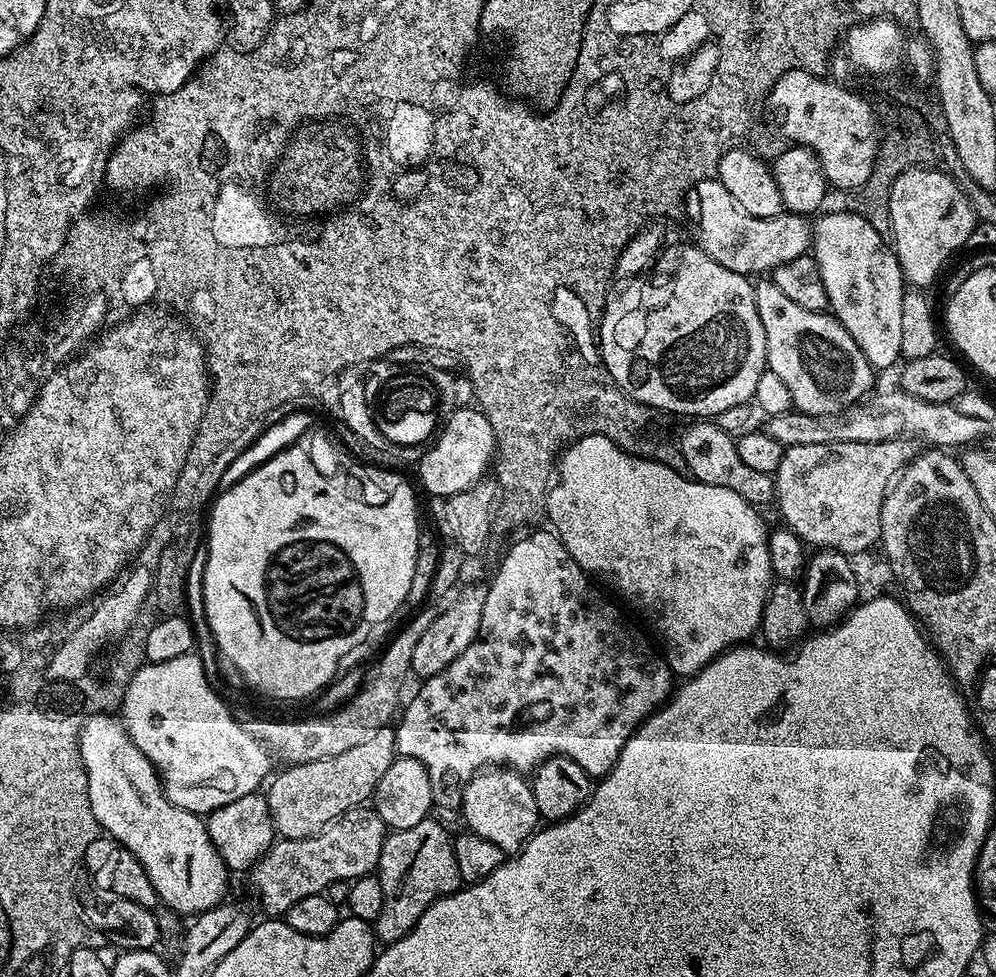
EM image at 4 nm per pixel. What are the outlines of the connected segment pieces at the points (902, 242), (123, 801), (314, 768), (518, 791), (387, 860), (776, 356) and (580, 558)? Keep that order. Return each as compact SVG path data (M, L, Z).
M936 166L911 167L898 177L890 190L889 216L892 223L890 244L905 281L916 290L927 289L927 284L935 282L944 263L967 245L978 223L960 185L949 173L947 176L939 172Z
M112 714L89 717L80 732L80 757L88 775L90 810L94 818L107 835L126 846L130 854L142 862L142 870L146 870L150 886L154 886L156 899L163 907L174 910L182 918L188 918L193 914L209 912L227 897L224 895L228 892L230 870L212 844L207 823L197 813L182 810L168 801L159 775L142 750L134 746L123 719L115 720Z
M389 726L378 730L378 734L374 734L374 738L368 739L367 742L362 742L362 746L354 746L343 754L338 754L338 758L322 758L318 762L293 764L285 767L285 772L277 771L267 785L269 788L266 788L270 818L276 827L277 837L297 840L316 836L327 824L333 824L342 814L346 814L346 810L367 805L373 799L378 782L396 758L396 730L395 727Z
M503 766L484 769L464 787L459 811L464 812L467 831L494 842L494 846L501 848L505 854L521 851L532 833L542 824L531 783L521 773Z
M427 818L418 822L418 826L410 826L410 830L389 831L384 837L381 846L381 858L378 867L378 875L382 882L382 914L374 922L374 935L381 945L387 946L398 942L422 918L422 914L438 898L449 896L462 886L458 874L458 862L452 849L453 837L434 818Z
M771 278L755 281L754 302L762 318L762 330L766 330L767 371L778 374L790 389L795 411L811 416L839 416L873 391L871 362L835 316L805 310L798 302L790 302Z
M584 436L581 440L572 441L558 457L558 479L549 487L546 497L546 520L547 523L552 523L549 524L551 531L560 537L570 558L578 562L582 571L592 578L601 576L618 595L625 596L640 611L641 618L652 627L651 635L658 641L659 651L668 663L673 677L687 678L701 672L720 653L727 652L733 646L743 645L751 641L748 639L752 635L757 635L764 603L772 591L774 577L768 549L770 528L769 525L764 525L763 518L756 513L759 512L757 505L746 502L746 498L742 498L742 494L734 494L734 490L726 490L726 486L710 486L687 475L680 475L684 474L677 469L667 468L657 460L644 460L641 456L631 456L629 452L623 452L610 437Z

